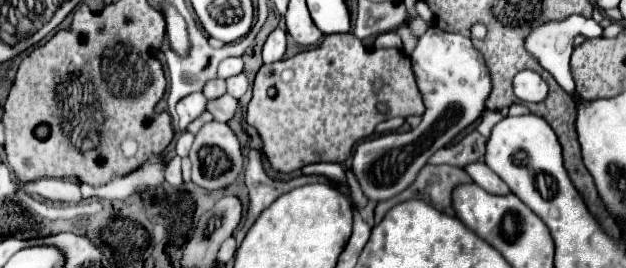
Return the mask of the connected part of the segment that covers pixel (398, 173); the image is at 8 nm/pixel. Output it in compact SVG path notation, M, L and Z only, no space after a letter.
M431 27L419 37L419 45L411 55L413 73L423 95L425 113L417 129L407 133L385 133L357 145L353 155L353 171L367 199L385 201L407 189L427 159L465 127L479 119L485 111L485 101L491 93L491 73L481 53L471 45L471 39Z

